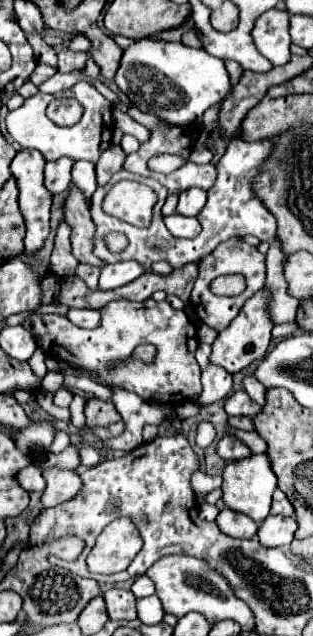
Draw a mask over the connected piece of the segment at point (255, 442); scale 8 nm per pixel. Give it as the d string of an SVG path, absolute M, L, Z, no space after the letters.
M228 425L227 434L242 439L242 441L252 449L252 453L266 453L266 449L268 449L268 447L266 447L266 441L264 441L256 431L252 431L252 433L244 433L244 431L232 428Z

